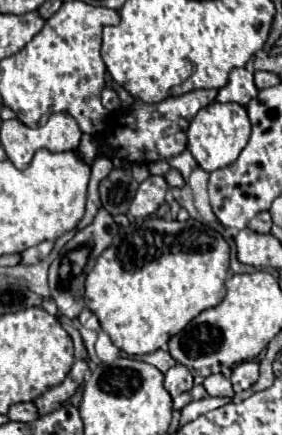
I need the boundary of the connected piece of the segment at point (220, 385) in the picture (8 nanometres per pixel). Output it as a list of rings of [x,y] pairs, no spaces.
[[[209,375],[209,377],[205,377],[203,387],[207,389],[207,393],[211,397],[233,397],[233,387],[231,387],[229,379],[225,379],[223,375]]]

